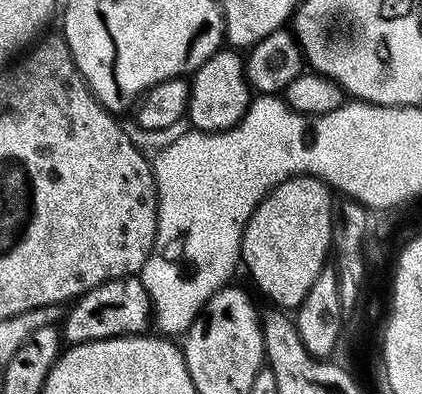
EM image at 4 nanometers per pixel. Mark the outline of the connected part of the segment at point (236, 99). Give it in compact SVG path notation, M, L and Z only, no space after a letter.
M224 47L210 59L206 59L206 63L202 63L202 67L198 67L195 73L191 74L186 117L189 122L192 120L193 130L221 133L234 128L241 121L254 100L248 77L244 74L244 62L245 58L239 52Z

